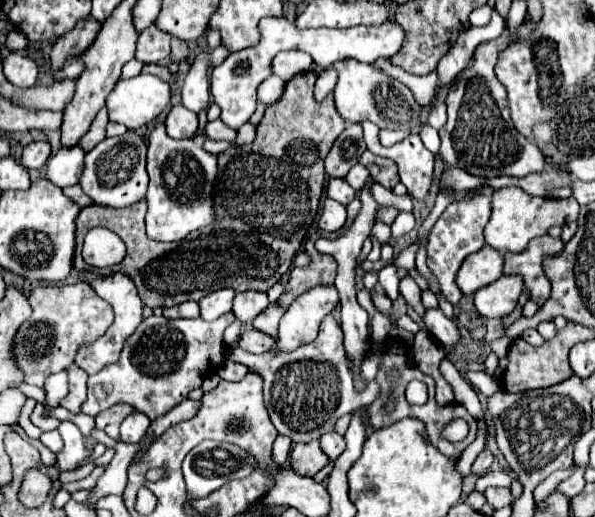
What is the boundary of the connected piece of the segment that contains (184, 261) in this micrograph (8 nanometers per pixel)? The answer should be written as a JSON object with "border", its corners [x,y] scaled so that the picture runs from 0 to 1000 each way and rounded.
{"border":[[[529,137],[496,145],[479,164],[476,188],[455,207],[449,207],[442,234],[432,242],[429,273],[412,284],[385,284],[368,300],[368,335],[358,373],[358,408],[361,408],[358,435],[321,451],[311,466],[301,470],[264,470],[247,462],[244,455],[244,431],[240,431],[247,408],[244,385],[210,404],[150,397],[139,400],[129,420],[129,470],[139,470],[143,451],[156,439],[180,439],[190,451],[197,451],[213,474],[213,493],[210,505],[200,509],[200,520],[190,516],[190,524],[217,532],[234,559],[234,574],[254,598],[291,594],[311,582],[334,582],[345,571],[378,555],[392,555],[395,563],[418,563],[418,559],[449,563],[486,524],[489,505],[503,485],[506,466],[533,416],[536,385],[543,373],[543,338],[546,338],[543,311],[560,273],[580,250],[580,234],[563,211],[560,184],[550,184],[543,195],[533,195],[526,188],[529,157],[533,157]]]}

